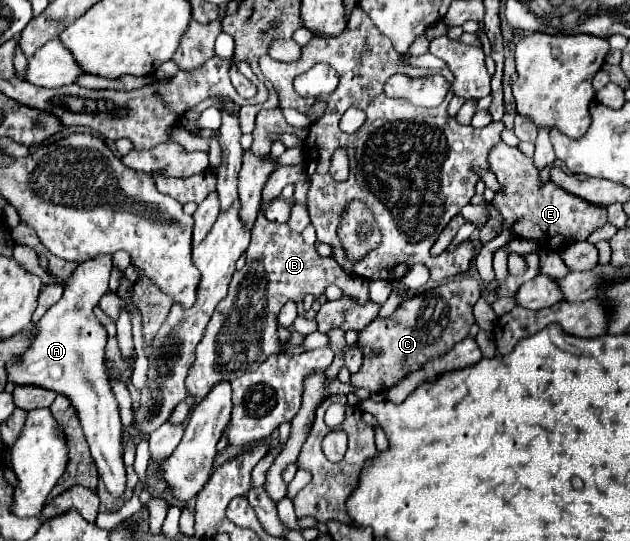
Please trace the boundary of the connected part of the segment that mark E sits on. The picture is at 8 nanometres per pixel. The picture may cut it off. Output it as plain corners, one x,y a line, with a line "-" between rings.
501,141
498,145
492,148
492,153
488,157
490,161
490,169
492,173
498,177
498,183
504,187
504,201
492,201
494,209
500,213
502,217
502,227
498,233
502,231
510,231
514,237
518,239
528,239
528,241
536,241
540,245
540,251
562,251
564,247
568,247
570,243
576,243
576,241
586,241
588,235
606,225
608,219
606,219
606,207
600,207
600,205
594,205
582,197
576,197
568,191
564,191
562,187
554,185
552,181
546,181
542,183
540,179
540,171
538,167
534,165
534,161
530,157
526,157
518,147
510,147

